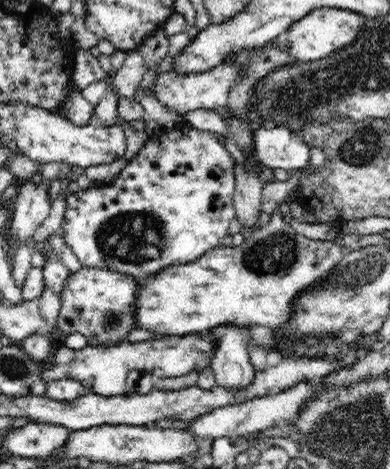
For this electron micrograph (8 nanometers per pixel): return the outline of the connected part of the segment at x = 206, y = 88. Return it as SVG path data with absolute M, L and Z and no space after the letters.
M229 63L219 64L207 72L187 74L187 76L180 76L175 72L164 72L160 73L155 80L152 93L163 107L171 112L177 112L178 115L183 115L195 108L215 110L215 108L225 107L229 104L230 90L235 86L239 76L241 76L239 67Z

